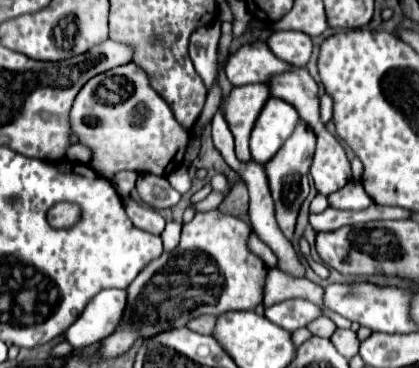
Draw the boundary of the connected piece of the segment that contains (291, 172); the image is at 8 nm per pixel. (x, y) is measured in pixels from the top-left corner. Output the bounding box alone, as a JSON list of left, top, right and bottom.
[264,122,316,240]

